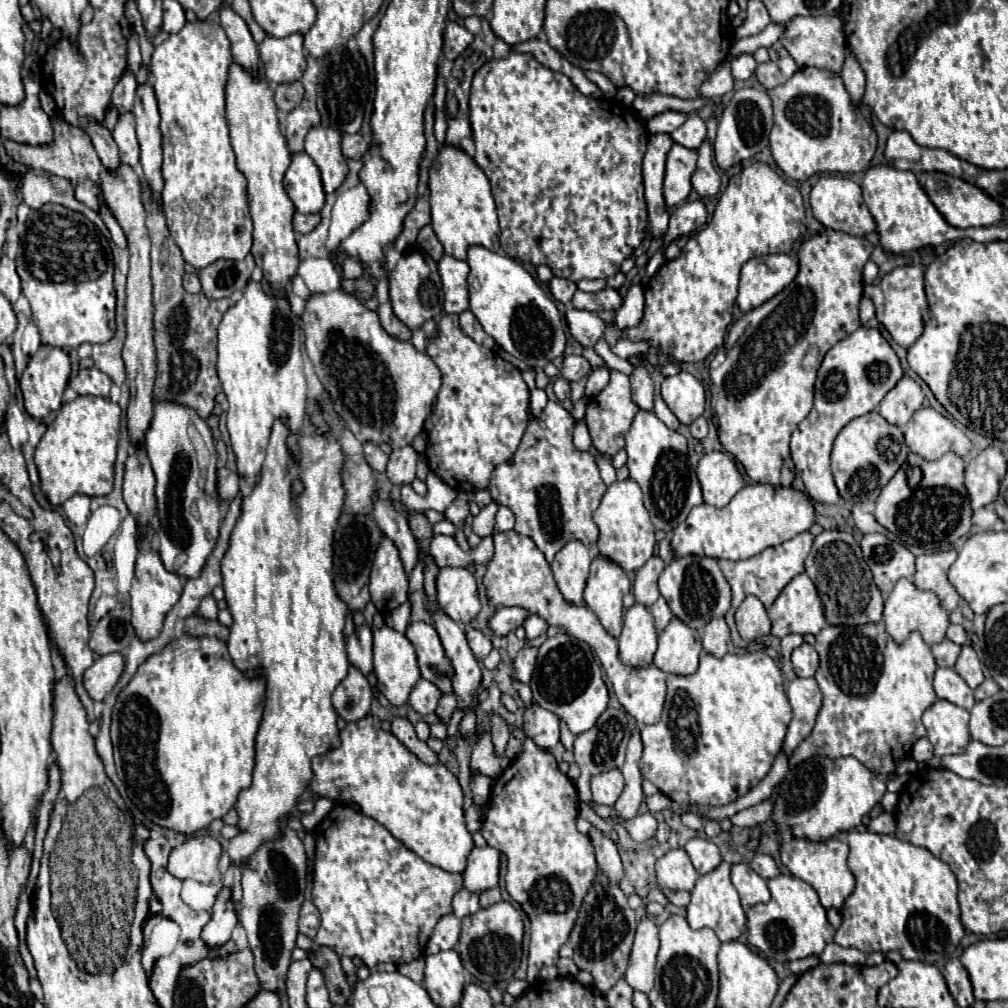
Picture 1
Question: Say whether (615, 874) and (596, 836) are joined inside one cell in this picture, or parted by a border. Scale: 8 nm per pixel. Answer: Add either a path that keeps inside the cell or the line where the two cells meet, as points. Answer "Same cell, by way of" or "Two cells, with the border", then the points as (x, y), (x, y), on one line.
Same cell, by way of (605, 864)

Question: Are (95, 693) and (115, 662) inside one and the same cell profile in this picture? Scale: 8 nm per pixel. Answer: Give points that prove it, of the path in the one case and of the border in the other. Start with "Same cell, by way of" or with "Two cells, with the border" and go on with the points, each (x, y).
Same cell, by way of (100, 685)

